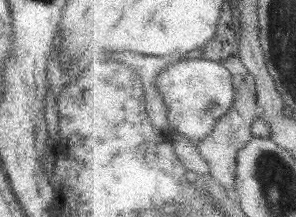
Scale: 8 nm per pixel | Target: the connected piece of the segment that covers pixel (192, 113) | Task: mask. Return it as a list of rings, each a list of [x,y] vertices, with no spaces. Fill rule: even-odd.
[[[177,60],[158,76],[158,90],[170,109],[172,132],[202,142],[214,133],[221,120],[233,110],[238,96],[234,92],[233,73],[215,60]]]

